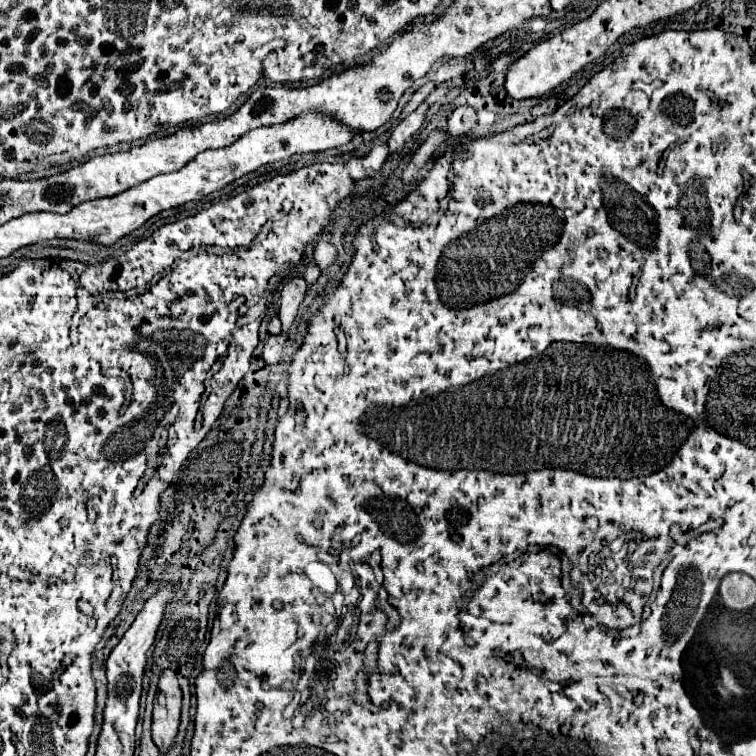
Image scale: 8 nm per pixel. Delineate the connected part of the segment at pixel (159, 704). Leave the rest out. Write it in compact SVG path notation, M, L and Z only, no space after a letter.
M163 670L159 678L159 692L153 708L153 742L159 750L171 748L179 730L181 712L181 688L173 670Z

